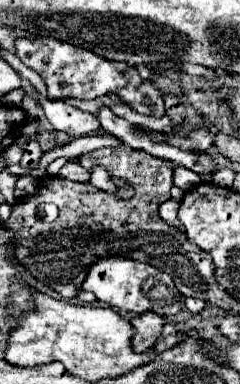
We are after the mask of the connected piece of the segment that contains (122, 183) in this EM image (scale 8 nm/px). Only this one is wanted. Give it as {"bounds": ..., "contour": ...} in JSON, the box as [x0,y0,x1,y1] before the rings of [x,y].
{"bounds":[112,178,134,200],"contour":[[[112,178],[112,182],[114,182],[114,186],[118,188],[116,196],[118,196],[120,200],[124,200],[124,198],[132,198],[132,196],[134,196],[134,188],[132,188],[126,180],[122,180],[122,178]]]}

